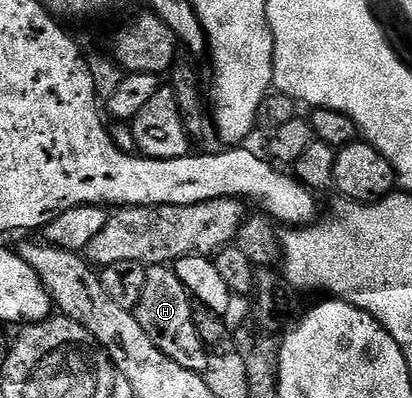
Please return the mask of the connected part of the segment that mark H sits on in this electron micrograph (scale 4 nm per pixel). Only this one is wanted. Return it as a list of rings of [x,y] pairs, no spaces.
[[[172,265],[147,266],[146,287],[134,312],[138,323],[142,323],[142,331],[146,331],[150,339],[154,339],[154,347],[158,347],[158,351],[195,373],[203,374],[208,368],[208,352],[194,323],[192,296],[188,294],[186,287],[182,287],[182,279],[178,279]]]

